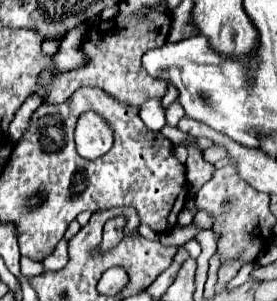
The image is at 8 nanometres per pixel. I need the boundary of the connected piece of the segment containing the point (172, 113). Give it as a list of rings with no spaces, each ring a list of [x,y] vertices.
[[[175,101],[175,103],[167,109],[167,125],[169,125],[169,127],[177,127],[177,123],[179,123],[181,117],[183,117],[183,109],[181,109],[181,105]]]

